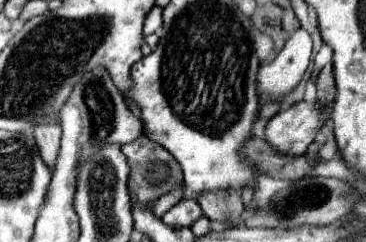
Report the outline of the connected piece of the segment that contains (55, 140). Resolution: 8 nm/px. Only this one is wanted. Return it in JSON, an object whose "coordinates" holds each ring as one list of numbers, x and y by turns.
{"coordinates":[[38,123,34,127,36,145,40,149,42,159,50,165,50,169,56,163,56,153,58,153,58,147,60,147,60,135,62,135,62,129,56,123]]}

